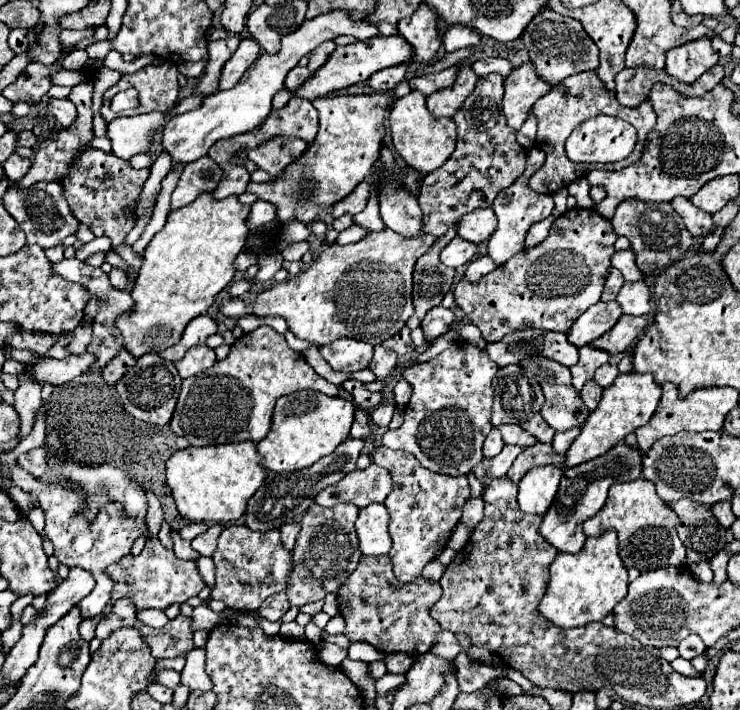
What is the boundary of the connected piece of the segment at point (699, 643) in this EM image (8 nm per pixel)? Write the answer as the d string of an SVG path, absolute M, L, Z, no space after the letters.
M688 635L686 639L682 639L682 643L676 649L680 651L680 657L694 659L696 655L702 655L706 651L706 645L698 635Z

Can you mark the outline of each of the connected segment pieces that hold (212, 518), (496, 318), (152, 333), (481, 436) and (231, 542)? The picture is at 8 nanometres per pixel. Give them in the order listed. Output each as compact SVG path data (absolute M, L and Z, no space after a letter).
M254 441L242 443L224 443L224 445L208 445L208 447L186 447L176 451L166 463L166 481L172 489L174 501L182 517L190 521L204 523L230 523L244 515L248 499L260 489L266 479L266 469L260 465L260 455L256 451Z
M576 207L566 213L570 213L570 215L560 215L560 219L556 219L552 223L550 235L536 247L520 251L512 259L508 259L508 263L504 267L496 267L476 285L468 283L466 279L462 279L456 285L456 289L454 289L456 305L472 319L472 323L482 331L482 337L488 343L500 341L504 335L508 335L512 331L522 331L528 327L568 333L572 323L590 305L596 305L600 301L606 275L612 269L610 259L614 255L612 247L616 241L616 233L612 229L612 223L608 219L604 219L602 215L598 215L594 209Z
M200 193L190 205L174 209L168 213L168 221L160 233L152 237L148 243L144 255L142 255L142 267L138 271L138 281L132 291L132 297L136 301L134 311L128 315L120 315L116 321L118 329L124 335L124 349L132 353L136 359L144 353L158 353L166 347L172 347L180 341L184 327L198 315L204 315L210 305L214 303L216 295L232 281L236 267L234 259L244 249L248 239L248 225L246 217L250 215L250 207L242 205L236 195L218 201L212 199L212 193Z
M456 341L452 347L442 351L436 359L422 365L408 365L404 369L406 381L412 385L412 397L404 409L404 423L396 431L388 431L382 439L384 447L410 451L426 469L444 475L468 475L476 463L480 463L482 443L492 431L490 413L492 413L492 379L498 367L488 359L488 353L478 349L472 343Z
M244 525L226 527L218 539L218 549L212 555L216 563L216 585L210 599L220 599L236 611L256 611L262 601L286 589L292 571L292 553L280 547L280 531L250 531Z

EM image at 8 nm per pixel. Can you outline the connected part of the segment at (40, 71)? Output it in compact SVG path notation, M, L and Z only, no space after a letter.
M62 57L52 67L44 67L40 63L30 63L26 67L26 71L12 85L8 85L2 91L2 95L6 99L14 101L14 103L26 101L26 103L30 103L30 105L36 107L44 99L44 95L48 93L48 89L50 89L50 77L52 77L52 73L56 69L62 67L60 63L62 63Z

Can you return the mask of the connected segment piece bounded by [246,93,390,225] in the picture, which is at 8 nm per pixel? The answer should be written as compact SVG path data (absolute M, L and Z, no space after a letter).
M382 93L370 95L350 95L350 97L324 97L314 99L312 105L320 115L320 129L312 147L288 167L282 177L276 177L274 183L248 183L248 193L258 195L262 201L268 201L278 207L280 225L286 225L290 219L300 219L310 225L318 215L332 207L336 201L344 199L362 183L376 163L382 141L386 135L384 115L390 105L390 97Z

